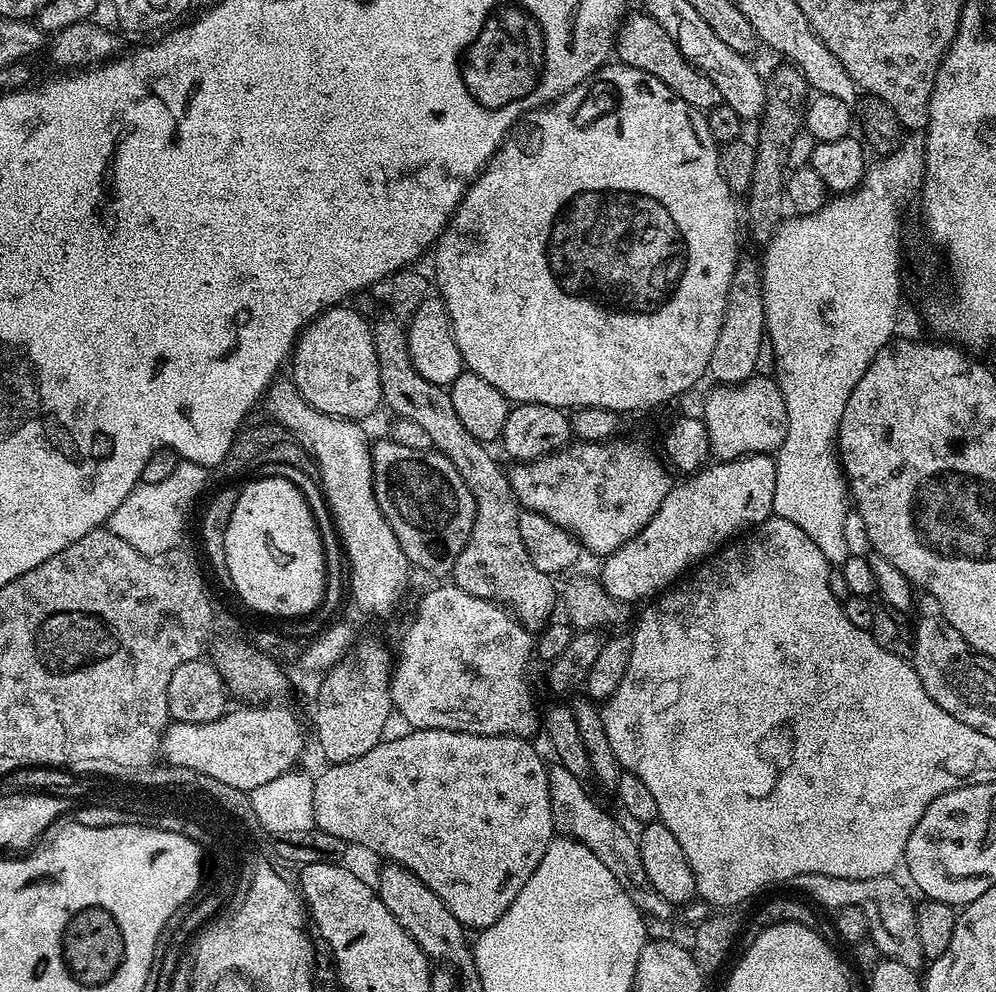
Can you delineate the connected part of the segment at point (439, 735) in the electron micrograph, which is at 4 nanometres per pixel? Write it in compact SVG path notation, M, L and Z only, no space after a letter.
M417 728L408 730L405 736L385 738L374 750L366 750L362 758L354 758L350 762L328 764L325 772L314 780L314 825L326 830L326 834L334 834L334 838L342 838L345 845L357 844L376 856L385 856L385 861L398 864L410 870L421 882L442 898L442 902L458 918L458 922L467 929L483 930L490 927L506 910L510 910L510 902L518 898L518 890L530 882L530 874L538 870L538 862L542 862L542 854L554 839L554 825L552 822L552 795L550 794L549 765L544 765L538 749L532 745L531 739L523 736L479 736L469 732L455 732L454 730L434 730L433 728Z

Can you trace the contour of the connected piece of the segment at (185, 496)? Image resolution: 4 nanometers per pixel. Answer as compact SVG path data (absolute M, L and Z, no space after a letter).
M187 462L177 463L174 474L165 478L162 482L137 484L131 492L114 510L114 514L107 522L107 529L122 542L130 542L134 550L138 550L147 556L157 556L163 552L171 552L181 547L180 539L184 536L184 523L188 520L188 511L196 500L196 495L204 488L210 476L209 469L203 468L200 464Z

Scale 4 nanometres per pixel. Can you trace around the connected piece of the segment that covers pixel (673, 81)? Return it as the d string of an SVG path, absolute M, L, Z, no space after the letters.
M644 14L644 17L636 19L630 25L627 23L620 30L614 52L619 63L634 66L646 74L654 74L654 78L670 86L670 90L674 90L674 94L678 94L682 102L699 108L705 114L711 113L722 104L718 86L714 86L714 82L710 82L706 74L702 74L684 57L682 50L678 50L677 44L666 34L664 28L649 15Z

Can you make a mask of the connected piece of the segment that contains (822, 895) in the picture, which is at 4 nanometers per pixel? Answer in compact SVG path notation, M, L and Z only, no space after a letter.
M798 874L790 884L801 892L797 892L801 897L830 909L830 912L840 911L846 906L858 906L866 914L868 931L870 938L876 943L876 949L885 957L920 970L925 967L926 957L918 942L916 904L894 879L896 878L889 875L872 879L850 879L826 874Z

